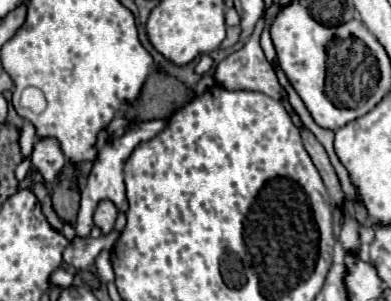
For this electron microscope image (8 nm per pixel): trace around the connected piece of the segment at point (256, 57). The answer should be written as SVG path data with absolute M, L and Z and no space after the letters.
M265 16L259 18L245 46L219 62L215 70L215 80L229 90L257 90L275 98L281 104L289 104L281 94L281 86L277 82L273 66L267 62L259 46L259 36L263 28Z

